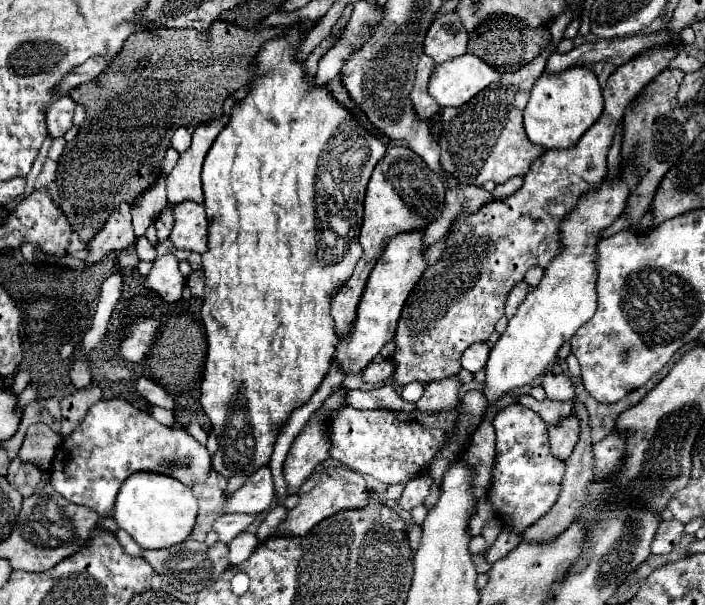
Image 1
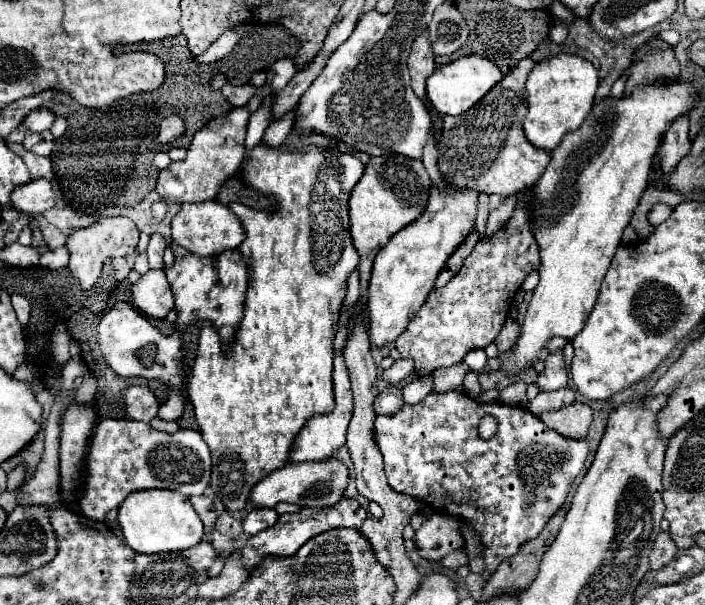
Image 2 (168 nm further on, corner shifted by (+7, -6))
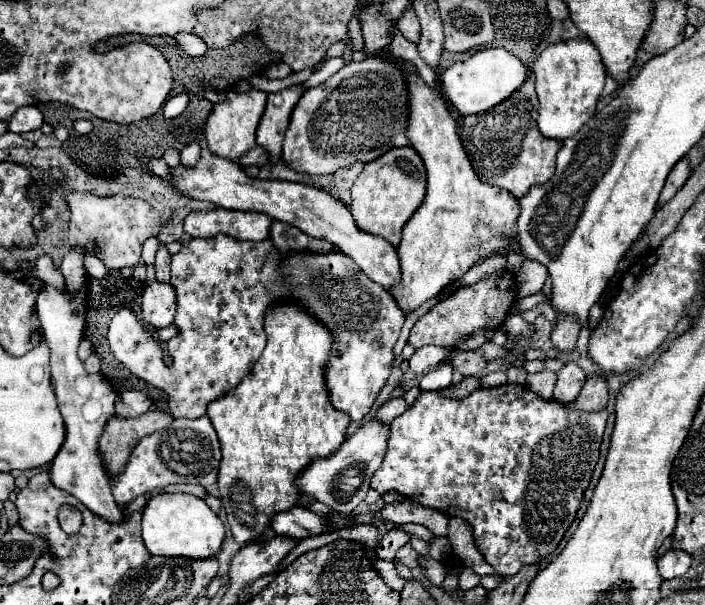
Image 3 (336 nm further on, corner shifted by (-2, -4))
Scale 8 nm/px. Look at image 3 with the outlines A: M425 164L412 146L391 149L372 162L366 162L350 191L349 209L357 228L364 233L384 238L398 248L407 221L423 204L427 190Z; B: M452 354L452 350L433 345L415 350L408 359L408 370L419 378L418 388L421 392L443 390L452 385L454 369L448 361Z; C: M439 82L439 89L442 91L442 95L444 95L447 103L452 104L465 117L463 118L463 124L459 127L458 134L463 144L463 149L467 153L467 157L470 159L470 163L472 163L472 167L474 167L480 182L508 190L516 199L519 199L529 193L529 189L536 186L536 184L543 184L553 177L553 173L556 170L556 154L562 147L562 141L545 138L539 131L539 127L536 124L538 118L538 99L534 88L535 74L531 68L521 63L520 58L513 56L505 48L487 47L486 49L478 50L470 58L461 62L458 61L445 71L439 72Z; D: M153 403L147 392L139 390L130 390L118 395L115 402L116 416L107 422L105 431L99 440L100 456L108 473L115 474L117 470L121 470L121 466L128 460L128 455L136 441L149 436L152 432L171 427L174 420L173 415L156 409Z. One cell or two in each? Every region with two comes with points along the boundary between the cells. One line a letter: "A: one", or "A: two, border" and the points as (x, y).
A: one
B: two, border (447, 359), (439, 362), (419, 378)
C: two, border (530, 68), (523, 82), (502, 100), (484, 111), (464, 115)
D: two, border (154, 408), (134, 418), (120, 418), (116, 416)

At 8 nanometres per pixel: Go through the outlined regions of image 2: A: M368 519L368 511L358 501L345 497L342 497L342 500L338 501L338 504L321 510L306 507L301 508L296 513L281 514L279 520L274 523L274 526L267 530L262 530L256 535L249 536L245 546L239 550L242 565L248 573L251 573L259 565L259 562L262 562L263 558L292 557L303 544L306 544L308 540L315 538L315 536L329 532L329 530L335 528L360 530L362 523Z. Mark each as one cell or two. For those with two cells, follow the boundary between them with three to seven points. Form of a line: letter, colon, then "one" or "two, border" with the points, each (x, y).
A: one

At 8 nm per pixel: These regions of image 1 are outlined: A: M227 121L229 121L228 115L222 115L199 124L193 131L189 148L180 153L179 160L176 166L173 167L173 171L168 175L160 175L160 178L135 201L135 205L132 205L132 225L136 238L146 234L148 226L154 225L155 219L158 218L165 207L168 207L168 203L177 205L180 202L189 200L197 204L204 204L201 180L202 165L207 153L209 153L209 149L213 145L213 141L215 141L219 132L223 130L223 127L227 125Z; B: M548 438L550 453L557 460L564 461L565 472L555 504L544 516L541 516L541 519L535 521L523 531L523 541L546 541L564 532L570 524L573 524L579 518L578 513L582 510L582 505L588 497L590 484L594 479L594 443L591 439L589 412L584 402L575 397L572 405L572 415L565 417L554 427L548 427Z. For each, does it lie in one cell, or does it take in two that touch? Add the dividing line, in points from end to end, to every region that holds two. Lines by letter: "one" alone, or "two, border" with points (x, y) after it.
A: two, border (166, 175), (165, 189), (168, 202)
B: two, border (571, 415), (578, 420), (579, 433), (572, 452), (564, 461)

